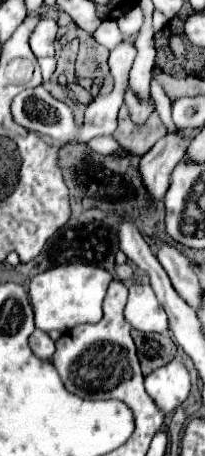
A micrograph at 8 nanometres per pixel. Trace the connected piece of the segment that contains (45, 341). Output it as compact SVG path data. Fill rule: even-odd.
M35 329L35 331L31 333L31 337L29 337L29 347L31 347L33 355L37 355L39 359L51 359L53 353L55 353L55 343L53 343L53 339L51 339L47 333L43 333L41 329Z

